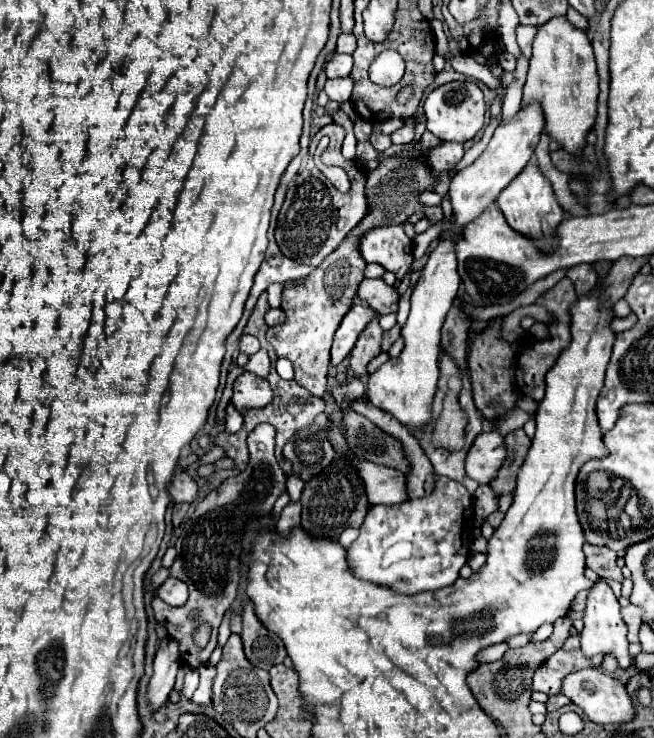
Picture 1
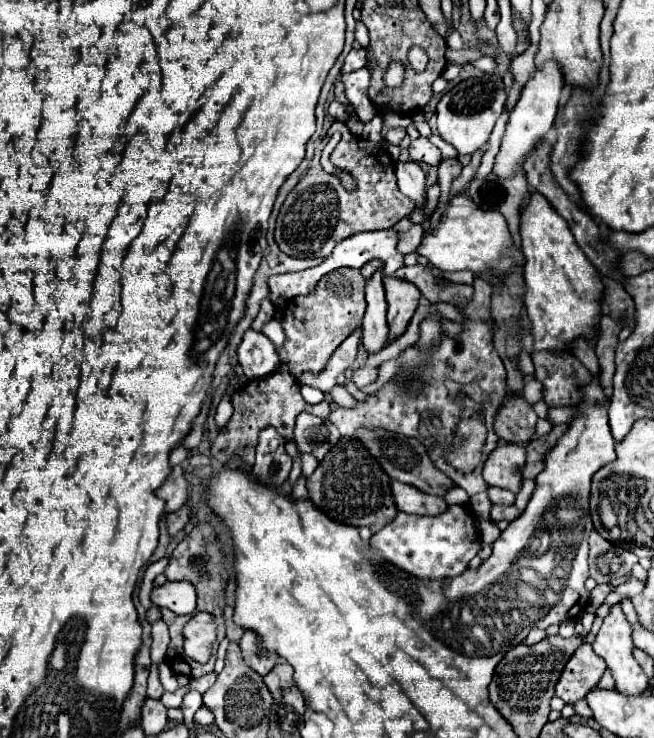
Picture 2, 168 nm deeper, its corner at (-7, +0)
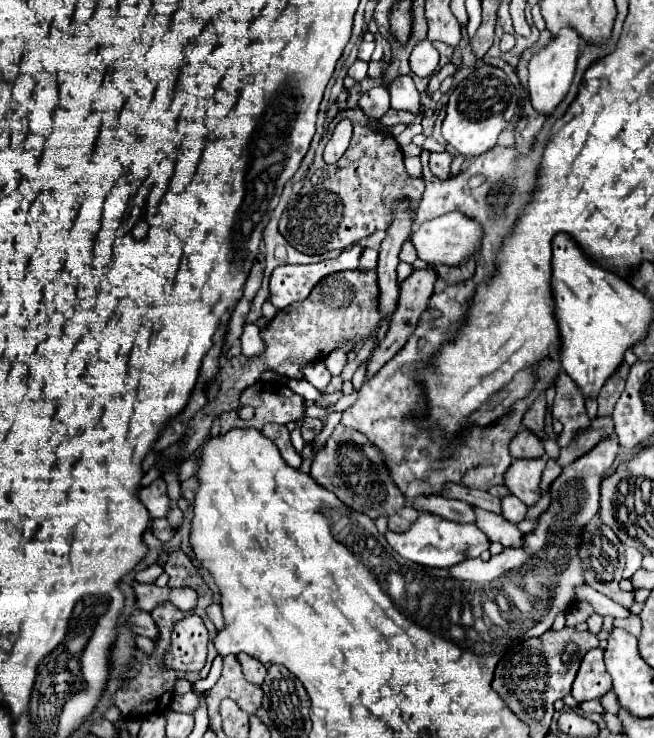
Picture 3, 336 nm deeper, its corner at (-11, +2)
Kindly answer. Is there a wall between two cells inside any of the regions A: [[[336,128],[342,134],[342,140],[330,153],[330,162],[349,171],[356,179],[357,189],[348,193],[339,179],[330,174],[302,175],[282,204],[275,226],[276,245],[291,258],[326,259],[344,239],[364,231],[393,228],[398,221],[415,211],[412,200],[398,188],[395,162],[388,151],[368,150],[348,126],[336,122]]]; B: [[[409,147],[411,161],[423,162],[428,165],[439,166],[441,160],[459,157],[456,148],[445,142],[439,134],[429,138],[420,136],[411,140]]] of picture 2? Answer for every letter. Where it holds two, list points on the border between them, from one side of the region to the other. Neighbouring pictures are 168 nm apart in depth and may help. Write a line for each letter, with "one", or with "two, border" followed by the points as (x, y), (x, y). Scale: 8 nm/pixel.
A: one
B: two, border (429, 138), (429, 141), (440, 152), (441, 159)

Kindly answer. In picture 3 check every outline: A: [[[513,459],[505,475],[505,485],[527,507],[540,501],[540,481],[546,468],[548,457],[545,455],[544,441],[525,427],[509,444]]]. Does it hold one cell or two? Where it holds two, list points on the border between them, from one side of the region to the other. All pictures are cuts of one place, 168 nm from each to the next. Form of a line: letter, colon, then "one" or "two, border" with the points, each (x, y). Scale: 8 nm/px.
A: two, border (545, 455), (537, 458), (513, 460)

